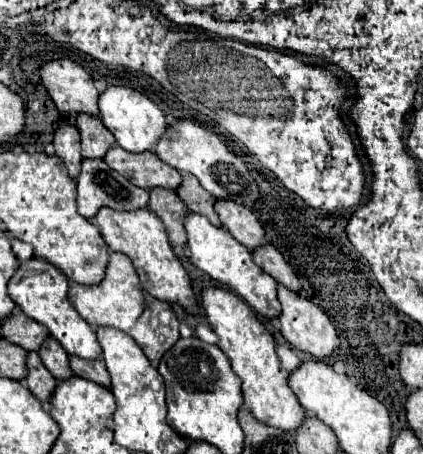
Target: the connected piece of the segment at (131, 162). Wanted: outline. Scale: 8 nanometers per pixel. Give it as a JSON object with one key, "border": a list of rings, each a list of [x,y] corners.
{"border":[[[112,146],[110,152],[106,152],[104,162],[112,170],[116,170],[118,174],[122,174],[124,178],[142,188],[154,188],[154,186],[176,188],[182,182],[182,174],[176,168],[162,162],[150,150],[130,154],[120,146]]]}

